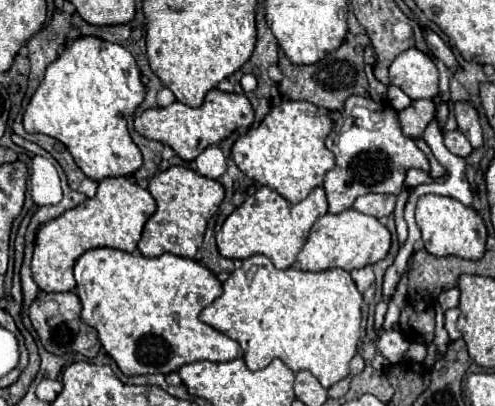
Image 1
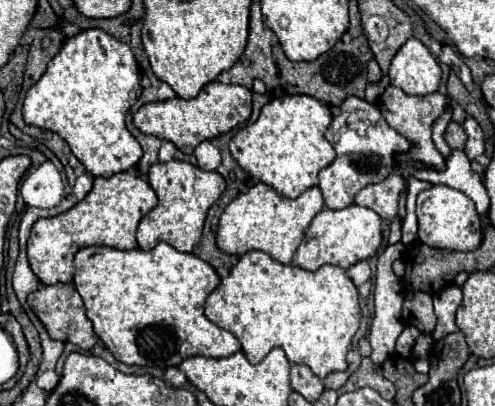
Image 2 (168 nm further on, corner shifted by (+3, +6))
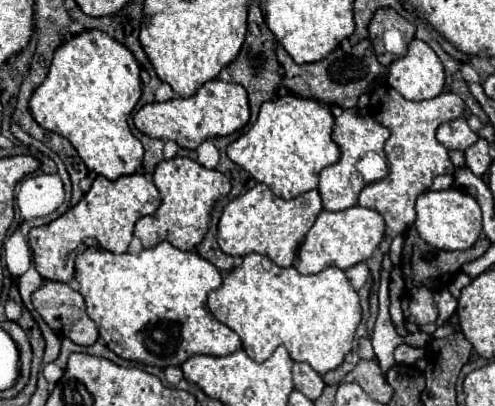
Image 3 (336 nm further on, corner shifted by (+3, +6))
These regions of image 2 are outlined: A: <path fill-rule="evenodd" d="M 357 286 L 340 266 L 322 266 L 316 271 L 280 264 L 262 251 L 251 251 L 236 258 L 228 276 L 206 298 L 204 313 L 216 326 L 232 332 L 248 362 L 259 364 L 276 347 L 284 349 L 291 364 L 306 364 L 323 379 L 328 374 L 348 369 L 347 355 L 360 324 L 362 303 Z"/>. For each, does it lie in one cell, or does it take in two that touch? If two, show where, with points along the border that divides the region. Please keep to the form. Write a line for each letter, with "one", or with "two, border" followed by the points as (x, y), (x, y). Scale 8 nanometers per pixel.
A: one

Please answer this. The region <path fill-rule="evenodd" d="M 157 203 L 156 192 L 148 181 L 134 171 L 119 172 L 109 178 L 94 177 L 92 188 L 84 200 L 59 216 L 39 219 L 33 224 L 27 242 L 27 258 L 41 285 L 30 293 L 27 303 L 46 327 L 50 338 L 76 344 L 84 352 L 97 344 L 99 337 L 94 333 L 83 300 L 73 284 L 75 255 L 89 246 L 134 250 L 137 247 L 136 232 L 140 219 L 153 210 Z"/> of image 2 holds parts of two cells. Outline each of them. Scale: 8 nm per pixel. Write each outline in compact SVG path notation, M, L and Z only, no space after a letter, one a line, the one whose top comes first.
M134 171L119 172L119 174L113 174L109 178L94 177L92 188L84 200L79 201L73 208L62 212L59 216L37 220L31 227L32 230L29 232L27 242L27 258L32 272L36 274L39 282L43 285L73 283L75 273L73 260L75 260L76 253L82 248L105 246L118 250L134 250L137 247L136 232L140 219L146 216L150 210L153 210L157 203L158 198L156 192L152 190L152 186Z
M73 283L41 284L37 290L30 293L27 303L38 316L40 323L46 327L50 338L76 344L84 352L91 350L99 341L99 337L94 333L91 320L86 316L83 300Z

